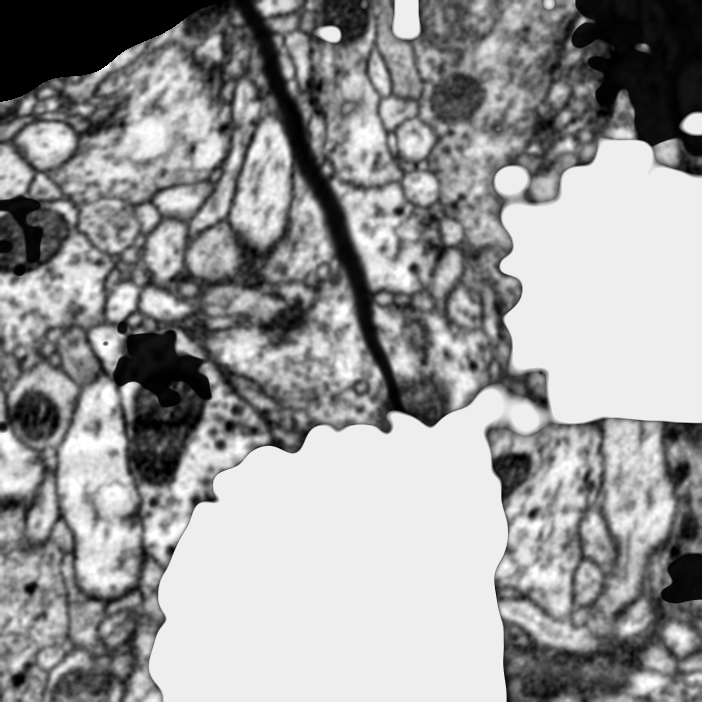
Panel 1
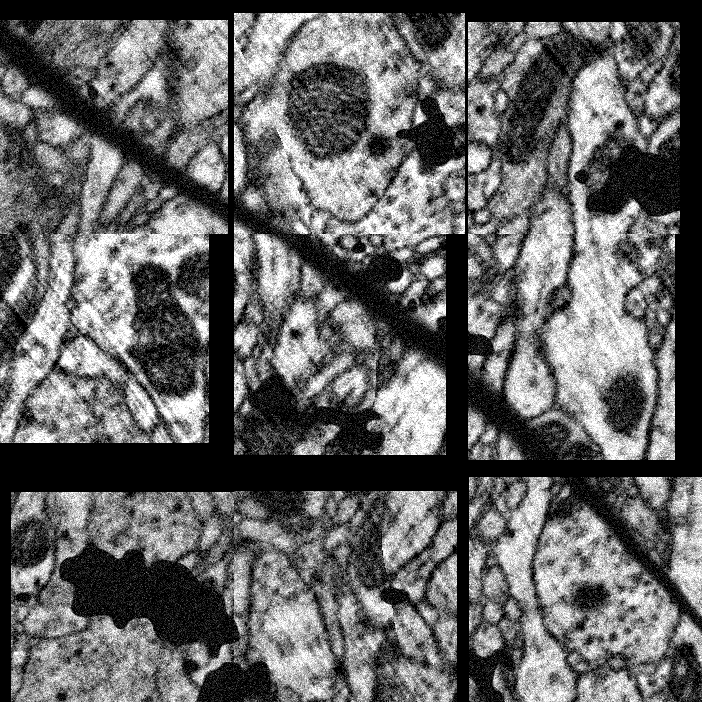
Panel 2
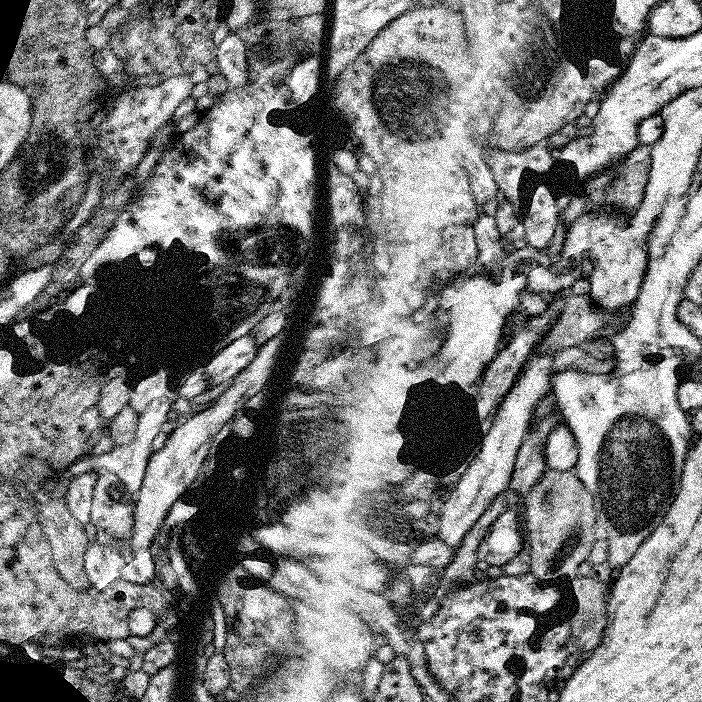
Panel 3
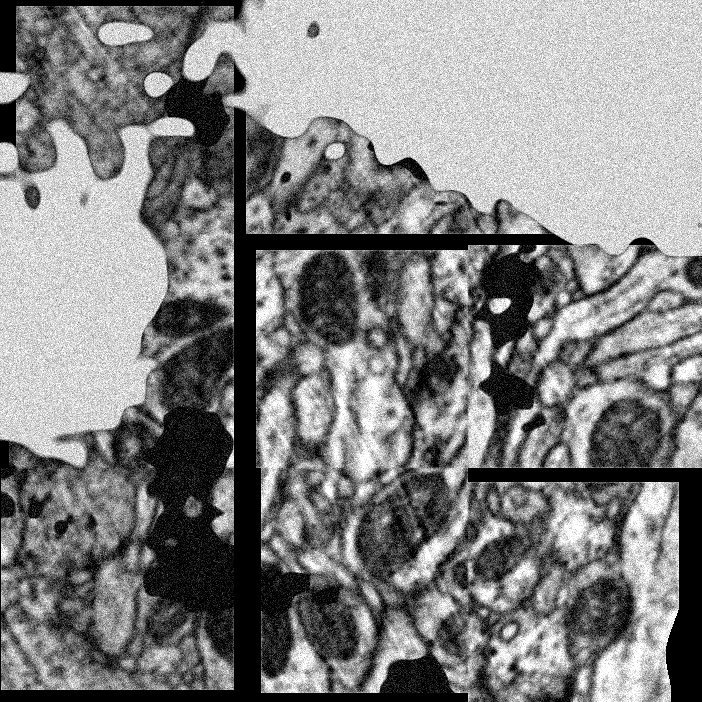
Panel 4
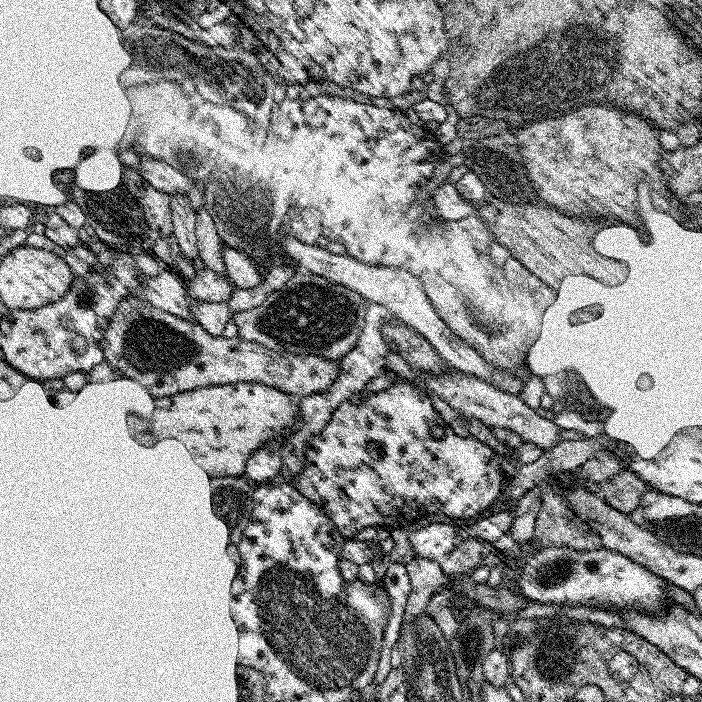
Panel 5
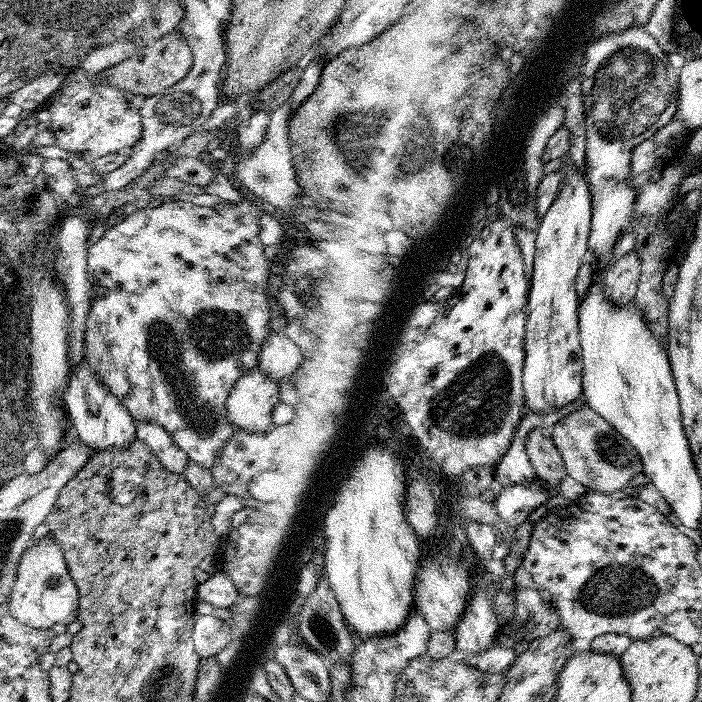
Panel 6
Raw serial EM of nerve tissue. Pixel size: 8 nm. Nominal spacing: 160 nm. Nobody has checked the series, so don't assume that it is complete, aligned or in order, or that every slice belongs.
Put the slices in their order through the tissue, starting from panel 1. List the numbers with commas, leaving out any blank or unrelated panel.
1, 6, 2, 3, 4, 5

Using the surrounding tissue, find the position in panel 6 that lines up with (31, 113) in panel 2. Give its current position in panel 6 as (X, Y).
(11, 144)

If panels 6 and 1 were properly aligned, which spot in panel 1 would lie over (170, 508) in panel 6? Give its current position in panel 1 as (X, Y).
(503, 291)

